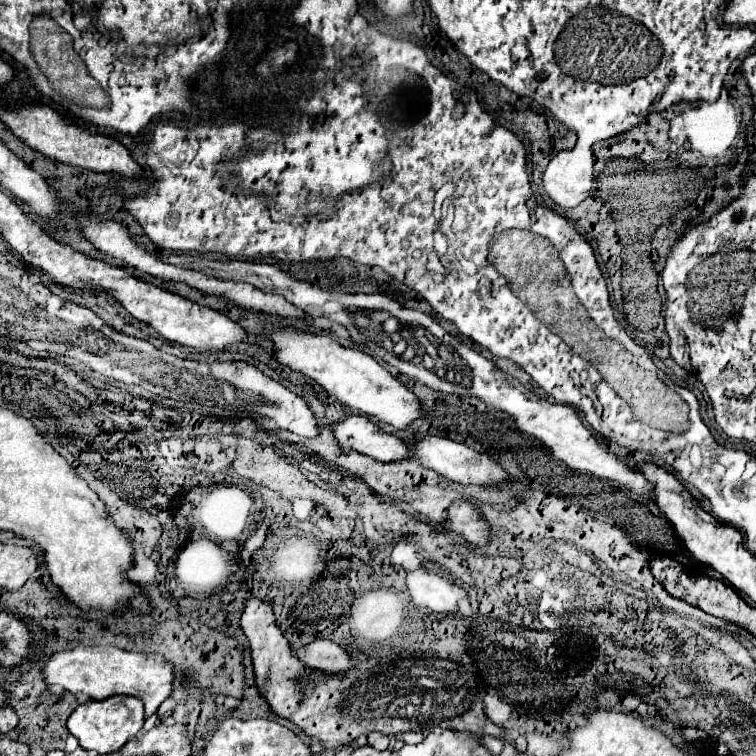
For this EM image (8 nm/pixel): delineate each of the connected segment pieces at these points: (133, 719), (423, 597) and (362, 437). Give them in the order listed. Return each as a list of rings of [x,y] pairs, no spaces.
[[[112,695],[104,701],[88,701],[78,705],[68,717],[68,731],[78,739],[80,747],[92,753],[114,753],[144,725],[144,705],[136,697]]]
[[[412,571],[406,577],[406,585],[410,591],[410,597],[416,605],[428,607],[438,613],[452,613],[458,609],[460,599],[468,597],[468,593],[446,581],[444,577],[428,571]]]
[[[350,415],[334,421],[330,425],[330,431],[340,447],[354,449],[378,461],[396,461],[410,457],[408,445],[402,439],[384,433],[374,421],[364,415]]]

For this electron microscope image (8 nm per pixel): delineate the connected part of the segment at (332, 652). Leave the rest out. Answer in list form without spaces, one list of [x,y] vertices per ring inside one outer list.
[[[312,641],[304,651],[302,651],[302,661],[308,667],[314,667],[318,671],[338,675],[344,671],[354,669],[354,663],[350,661],[350,655],[336,643],[332,641]]]

